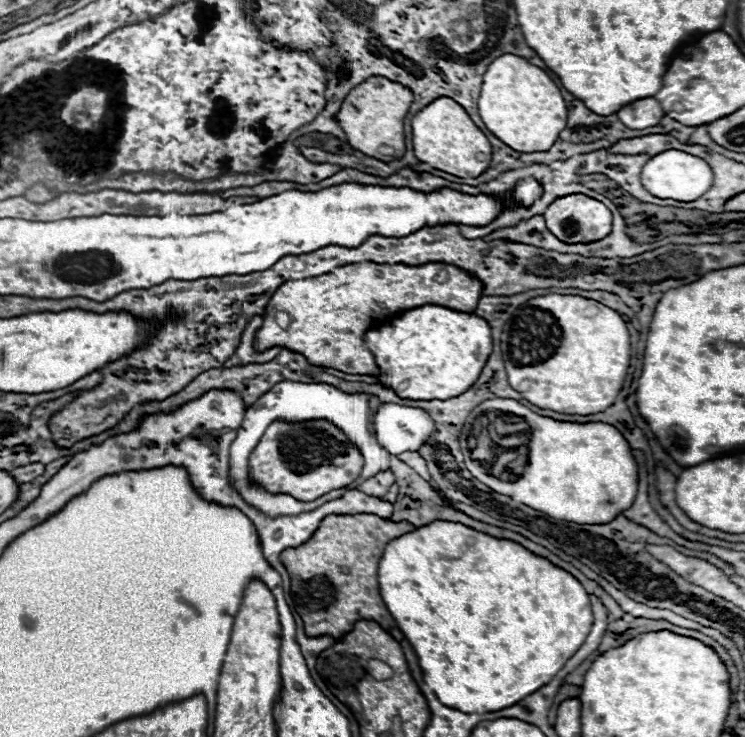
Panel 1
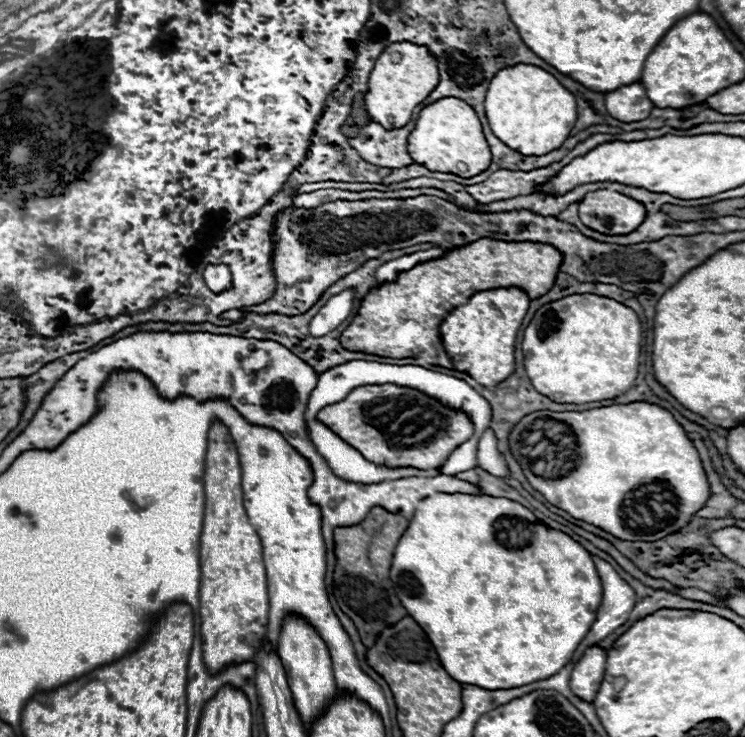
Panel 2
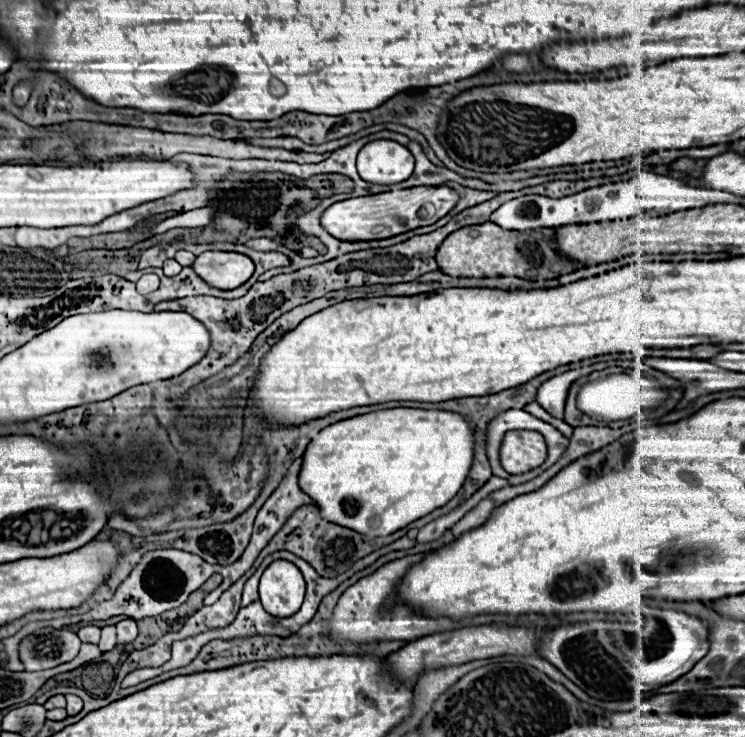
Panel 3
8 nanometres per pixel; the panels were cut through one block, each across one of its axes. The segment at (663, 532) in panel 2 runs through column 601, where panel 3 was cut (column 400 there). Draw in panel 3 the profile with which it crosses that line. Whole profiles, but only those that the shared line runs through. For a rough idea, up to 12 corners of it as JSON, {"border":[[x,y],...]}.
{"border":[[456,412],[324,428],[300,488],[328,522],[388,536],[452,500],[472,464]]}

